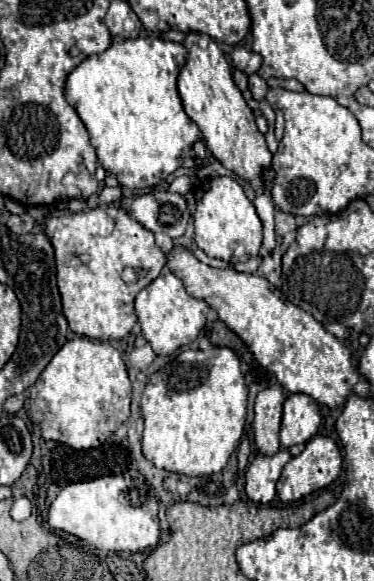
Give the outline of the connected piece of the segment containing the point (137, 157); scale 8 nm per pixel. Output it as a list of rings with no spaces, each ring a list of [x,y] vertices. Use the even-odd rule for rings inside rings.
[[[159,35],[125,39],[121,43],[113,43],[99,55],[87,57],[67,77],[65,99],[71,107],[75,107],[85,123],[103,169],[115,175],[125,189],[151,189],[169,177],[183,165],[185,155],[199,139],[199,127],[187,117],[177,91],[177,75],[185,65],[185,57],[187,49],[181,43],[165,41]]]

